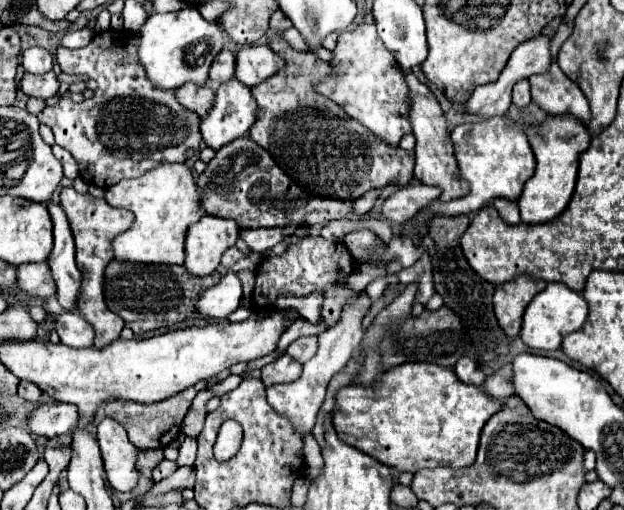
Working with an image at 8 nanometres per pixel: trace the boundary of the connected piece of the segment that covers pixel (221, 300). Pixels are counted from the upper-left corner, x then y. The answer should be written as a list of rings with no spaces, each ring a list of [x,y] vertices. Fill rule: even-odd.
[[[228,272],[216,286],[210,286],[210,290],[204,290],[204,294],[200,294],[200,302],[196,302],[196,312],[204,318],[222,320],[238,308],[240,298],[242,284],[234,272]]]

